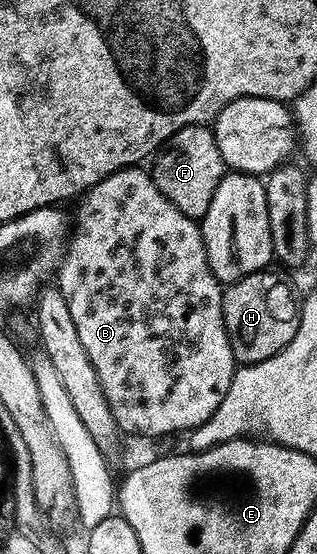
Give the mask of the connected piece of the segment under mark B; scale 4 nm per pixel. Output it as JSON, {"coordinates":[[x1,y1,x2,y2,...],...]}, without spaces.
{"coordinates":[[145,167,121,168,116,174,104,178,96,186,87,188,84,195,77,201,78,221,73,221,72,231,68,236,66,256,62,267,56,273,56,284,64,291,68,306,71,308,73,325,79,335,80,343,87,352,88,361,96,370,104,398,115,416,121,431,139,432,142,436,170,436,173,432,196,430,206,420,212,419,214,412,224,402,224,394,228,394,228,386,234,377,236,361,230,345,229,334,224,324,224,314,221,313,223,285,212,274,212,266,208,262,208,254,204,246,202,229,195,221,190,220,154,184,153,175,145,172]]}

